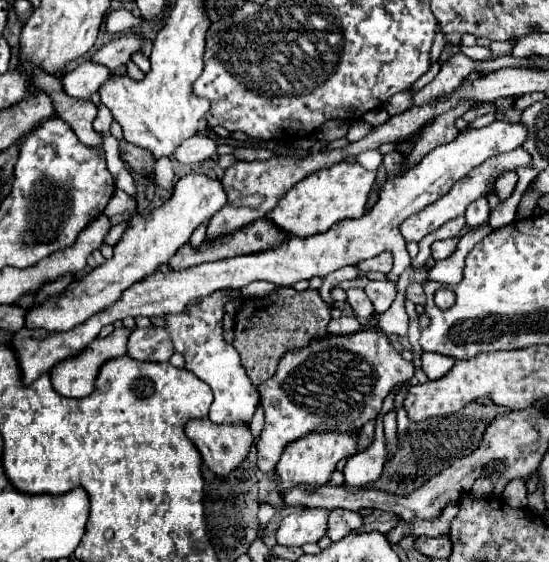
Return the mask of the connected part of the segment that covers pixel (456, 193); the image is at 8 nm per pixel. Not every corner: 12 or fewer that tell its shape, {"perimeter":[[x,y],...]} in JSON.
{"perimeter":[[521,146],[497,154],[455,182],[439,202],[399,226],[419,242],[489,196],[505,172],[533,166]]}

